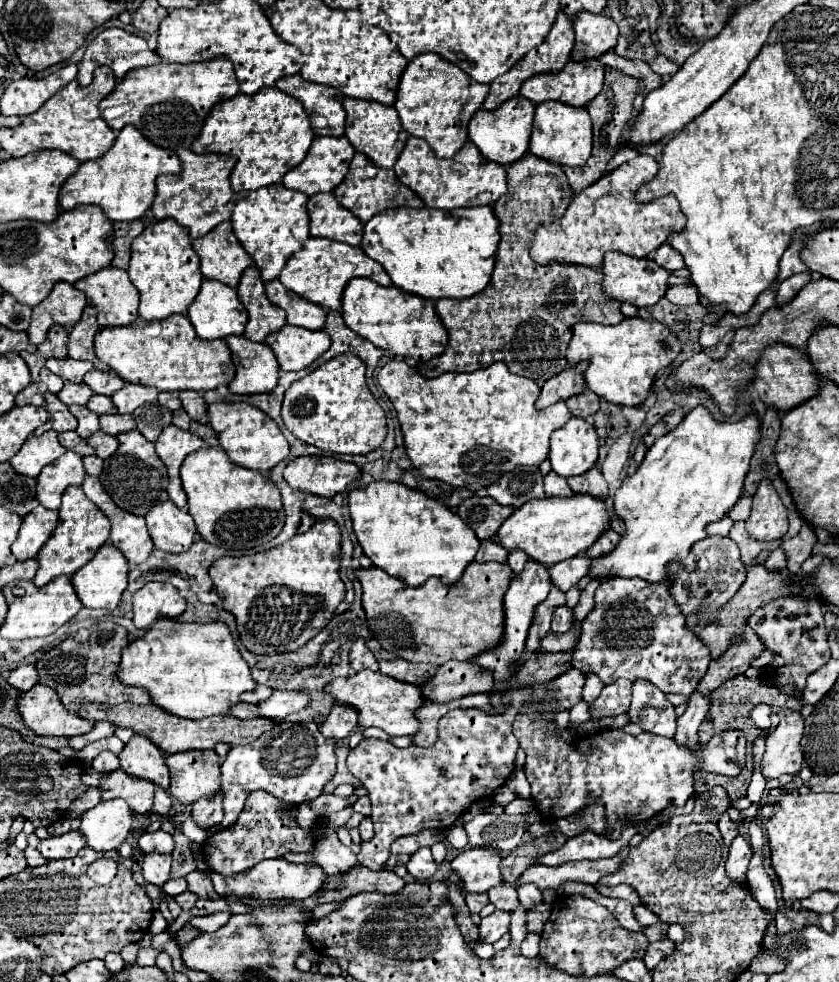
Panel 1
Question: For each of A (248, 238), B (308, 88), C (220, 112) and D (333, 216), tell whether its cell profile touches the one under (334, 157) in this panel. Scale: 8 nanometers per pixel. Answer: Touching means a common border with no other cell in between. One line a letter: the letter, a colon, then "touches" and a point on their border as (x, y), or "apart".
A: touches (294, 189)
B: touches (329, 136)
C: touches (301, 161)
D: touches (321, 192)

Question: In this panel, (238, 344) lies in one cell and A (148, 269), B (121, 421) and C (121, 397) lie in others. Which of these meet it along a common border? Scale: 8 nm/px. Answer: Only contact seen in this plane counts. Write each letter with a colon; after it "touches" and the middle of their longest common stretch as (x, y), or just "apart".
A: apart
B: apart
C: apart

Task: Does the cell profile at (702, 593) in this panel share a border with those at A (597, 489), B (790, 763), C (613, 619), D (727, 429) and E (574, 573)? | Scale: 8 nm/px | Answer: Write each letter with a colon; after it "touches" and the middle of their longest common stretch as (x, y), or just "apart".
A: apart
B: apart
C: touches (680, 609)
D: touches (685, 557)
E: apart

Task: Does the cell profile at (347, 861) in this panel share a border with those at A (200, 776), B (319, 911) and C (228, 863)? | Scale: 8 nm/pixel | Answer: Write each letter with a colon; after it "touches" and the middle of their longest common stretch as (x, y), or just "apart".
A: apart
B: apart
C: touches (314, 841)

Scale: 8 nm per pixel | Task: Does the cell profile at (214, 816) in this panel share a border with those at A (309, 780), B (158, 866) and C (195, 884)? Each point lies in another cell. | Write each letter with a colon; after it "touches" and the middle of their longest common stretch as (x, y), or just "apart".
A: touches (222, 809)
B: apart
C: apart

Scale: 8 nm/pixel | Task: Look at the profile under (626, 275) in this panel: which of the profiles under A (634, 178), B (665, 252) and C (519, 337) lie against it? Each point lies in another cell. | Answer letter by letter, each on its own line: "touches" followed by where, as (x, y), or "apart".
A: touches (622, 253)
B: touches (660, 266)
C: touches (604, 290)

